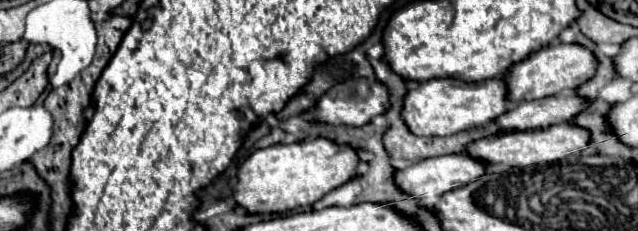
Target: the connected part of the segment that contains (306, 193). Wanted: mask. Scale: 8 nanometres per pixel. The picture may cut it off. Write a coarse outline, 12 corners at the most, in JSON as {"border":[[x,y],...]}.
{"border":[[328,139],[254,151],[232,197],[248,213],[308,207],[356,171]]}

